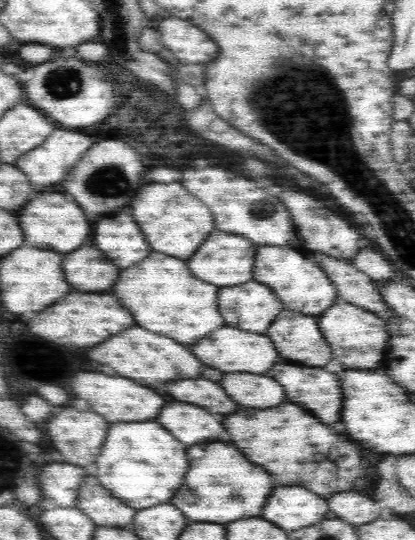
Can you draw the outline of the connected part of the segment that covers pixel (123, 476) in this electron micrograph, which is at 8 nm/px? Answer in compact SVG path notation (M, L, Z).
M120 422L112 424L110 432L106 436L106 442L102 446L102 452L98 454L94 462L95 476L100 486L110 490L116 498L122 498L127 506L133 508L151 508L166 502L172 498L172 488L180 486L184 472L188 470L188 458L186 458L186 444L176 440L166 428L162 428L158 422Z

